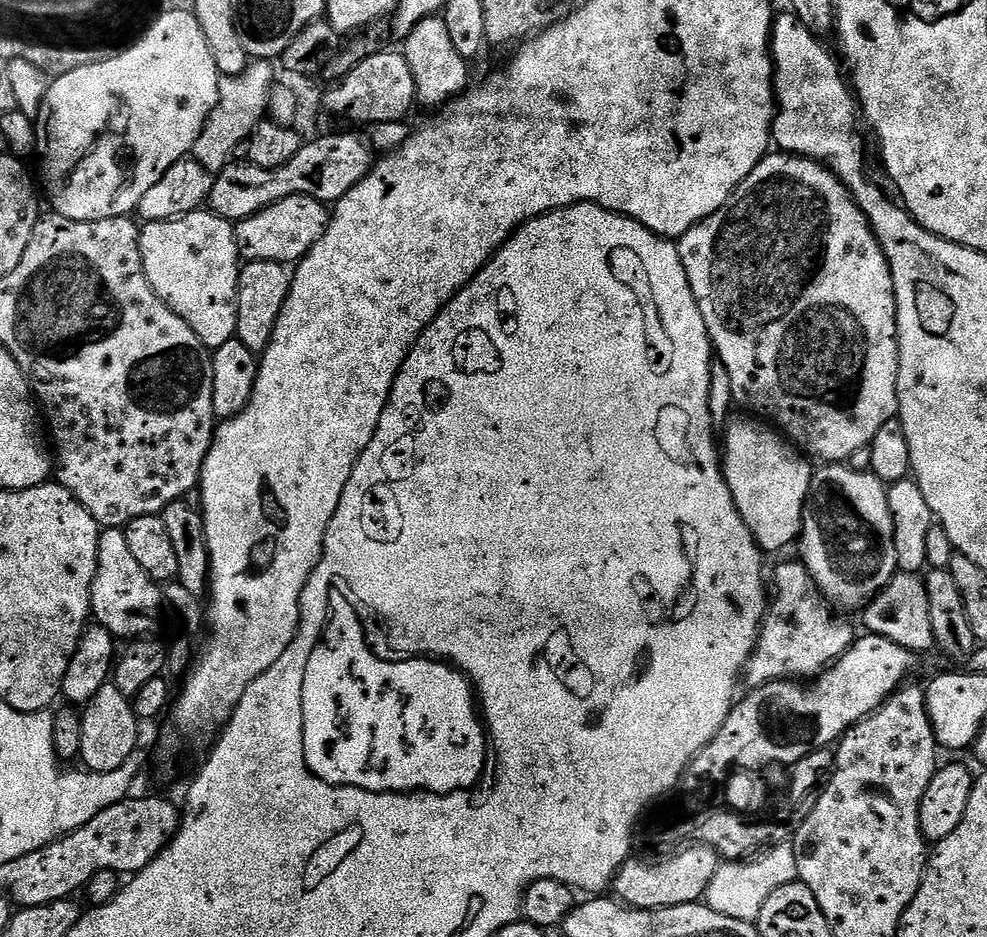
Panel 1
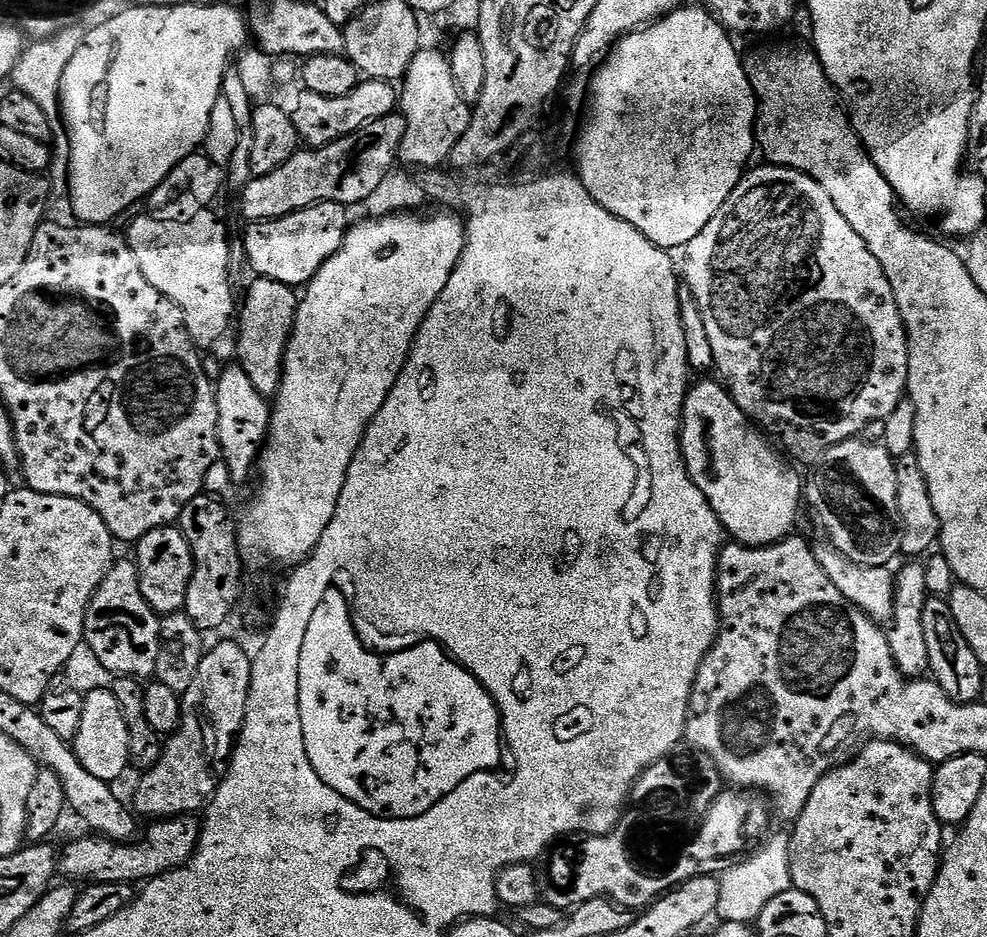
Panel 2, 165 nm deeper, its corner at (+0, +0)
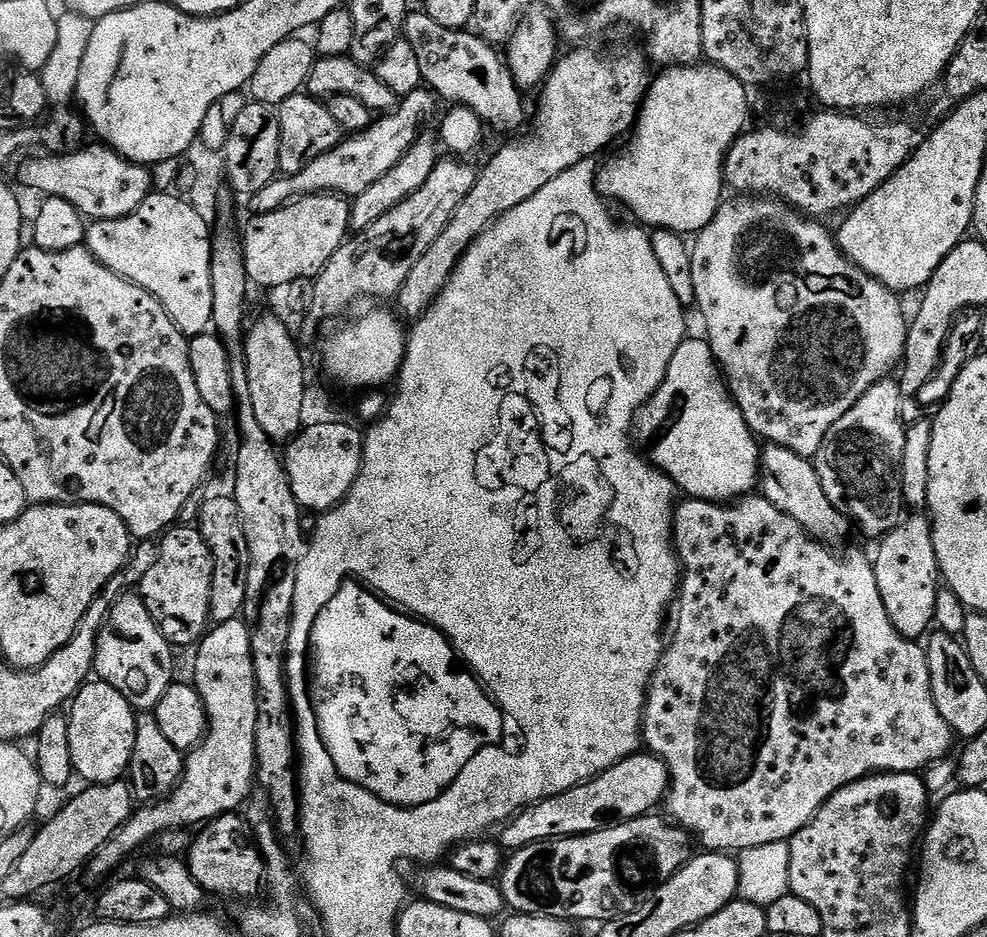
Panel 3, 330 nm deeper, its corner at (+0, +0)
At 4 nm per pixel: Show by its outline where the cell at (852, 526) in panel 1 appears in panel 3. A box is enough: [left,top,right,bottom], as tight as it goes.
[814,378,906,538]

